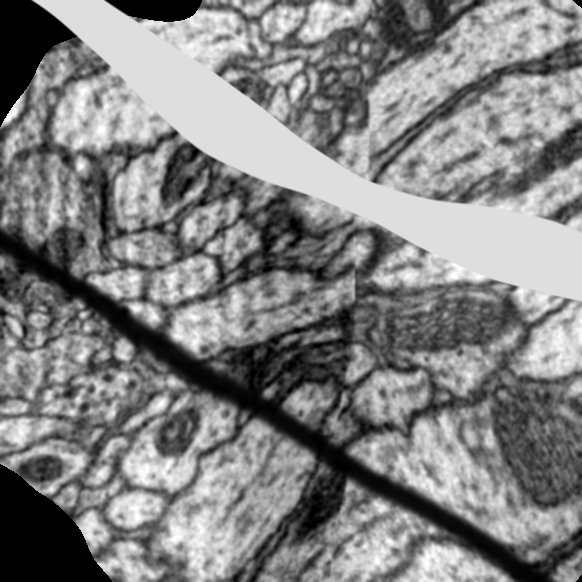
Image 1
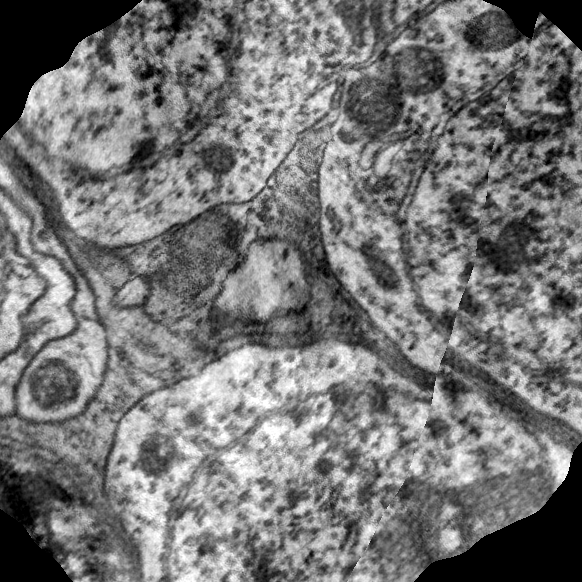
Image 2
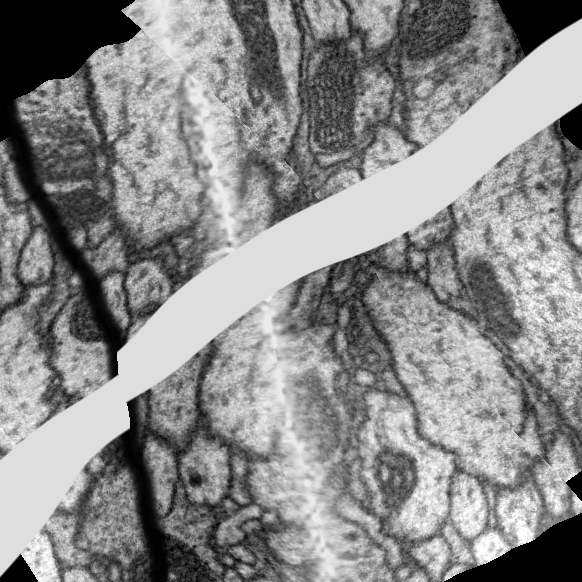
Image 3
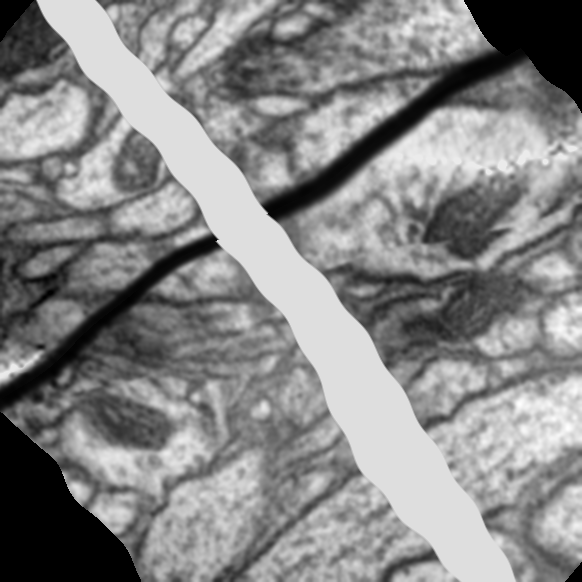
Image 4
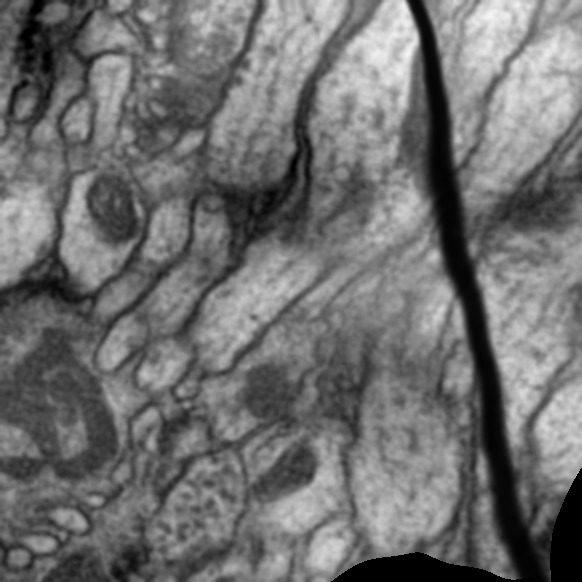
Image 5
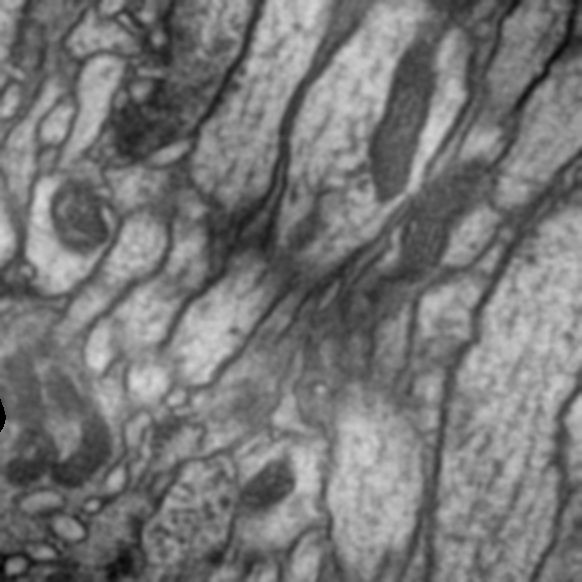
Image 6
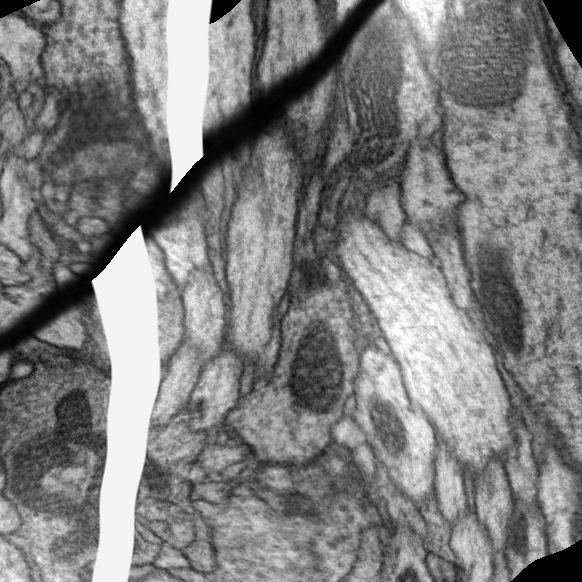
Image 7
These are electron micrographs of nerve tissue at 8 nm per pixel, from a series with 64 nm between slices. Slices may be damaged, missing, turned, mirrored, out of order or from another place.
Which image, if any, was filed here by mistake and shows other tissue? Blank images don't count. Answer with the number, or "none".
2

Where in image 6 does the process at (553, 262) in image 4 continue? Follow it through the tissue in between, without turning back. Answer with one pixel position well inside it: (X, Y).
(488, 139)

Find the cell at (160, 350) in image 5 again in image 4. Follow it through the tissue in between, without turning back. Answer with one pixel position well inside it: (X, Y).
(54, 316)

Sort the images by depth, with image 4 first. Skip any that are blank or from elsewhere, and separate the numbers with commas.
4, 6, 5, 3, 1, 7

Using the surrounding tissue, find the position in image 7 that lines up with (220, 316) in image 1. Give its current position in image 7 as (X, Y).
(249, 301)

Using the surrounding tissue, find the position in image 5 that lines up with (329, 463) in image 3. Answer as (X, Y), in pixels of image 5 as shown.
(261, 421)

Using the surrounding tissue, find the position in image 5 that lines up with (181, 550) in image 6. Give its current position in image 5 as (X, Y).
(182, 548)

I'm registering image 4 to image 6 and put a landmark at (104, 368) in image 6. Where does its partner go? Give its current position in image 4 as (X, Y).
(39, 275)

